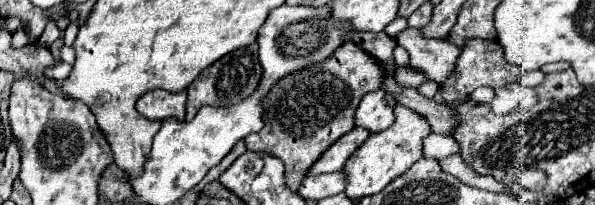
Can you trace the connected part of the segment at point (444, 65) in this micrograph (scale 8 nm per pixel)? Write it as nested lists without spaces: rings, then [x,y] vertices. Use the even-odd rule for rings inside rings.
[[[404,29],[396,35],[396,41],[408,51],[410,65],[438,85],[442,85],[444,79],[456,69],[460,49],[456,49],[456,45],[448,39],[428,41],[420,37],[418,29]]]

